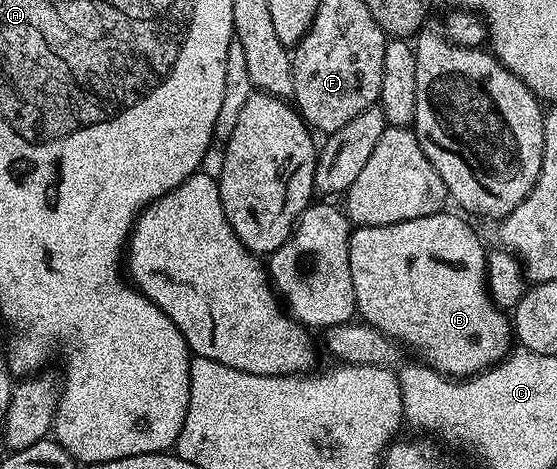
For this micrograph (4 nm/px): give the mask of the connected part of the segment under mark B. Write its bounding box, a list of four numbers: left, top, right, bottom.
[349,211,515,379]

